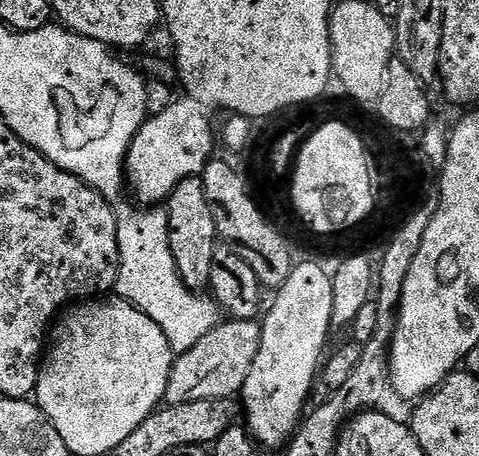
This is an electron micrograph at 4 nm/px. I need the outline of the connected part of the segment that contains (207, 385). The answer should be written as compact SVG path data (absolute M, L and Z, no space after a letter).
M237 319L223 320L215 329L208 331L196 347L186 353L177 354L170 372L170 382L166 388L165 404L176 405L194 403L197 400L224 400L237 398L241 394L244 383L248 379L248 371L252 371L252 363L256 363L256 355L262 346L262 326L257 320L240 321Z

